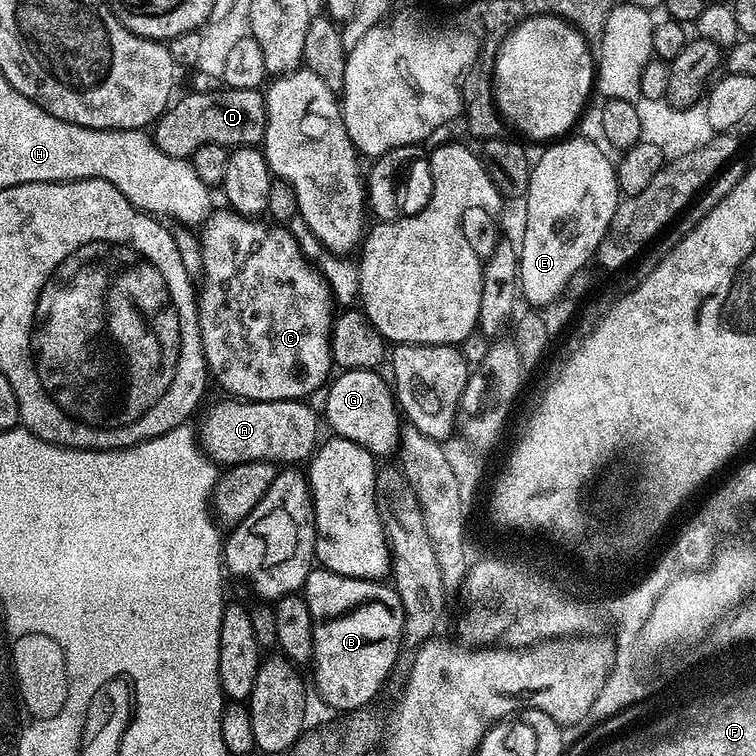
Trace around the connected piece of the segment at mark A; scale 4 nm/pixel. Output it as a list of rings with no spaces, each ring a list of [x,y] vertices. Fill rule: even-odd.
[[[228,398],[225,401],[225,404],[210,409],[204,416],[204,425],[198,428],[201,448],[217,465],[235,466],[264,460],[277,466],[300,466],[315,453],[321,443],[322,420],[317,409],[315,412],[311,408],[311,403],[302,400],[245,402],[239,398]]]

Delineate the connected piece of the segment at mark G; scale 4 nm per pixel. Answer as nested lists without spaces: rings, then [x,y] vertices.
[[[350,368],[341,371],[327,385],[326,393],[328,397],[324,400],[324,412],[322,408],[322,416],[333,429],[331,430],[335,435],[346,438],[350,442],[358,442],[358,446],[362,446],[366,451],[371,452],[377,458],[383,458],[397,451],[400,446],[400,430],[402,425],[402,412],[398,407],[396,397],[394,395],[394,388],[387,379],[380,377],[379,371],[371,368]]]

